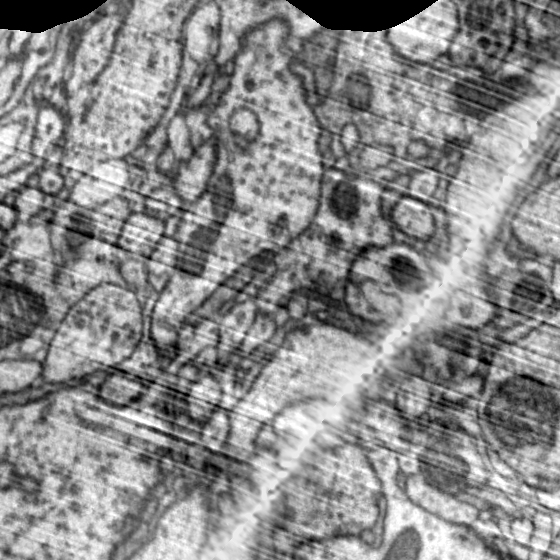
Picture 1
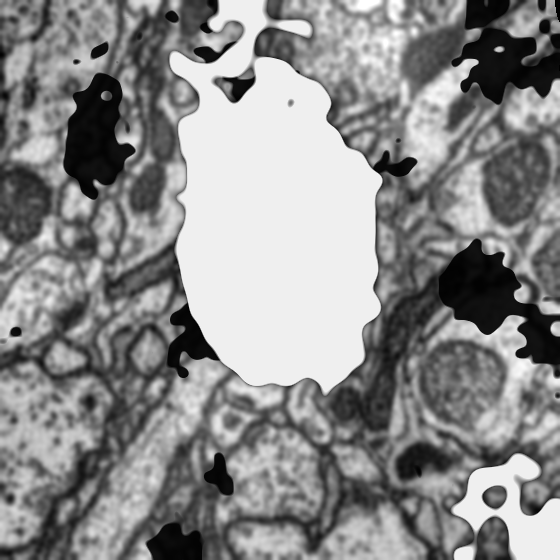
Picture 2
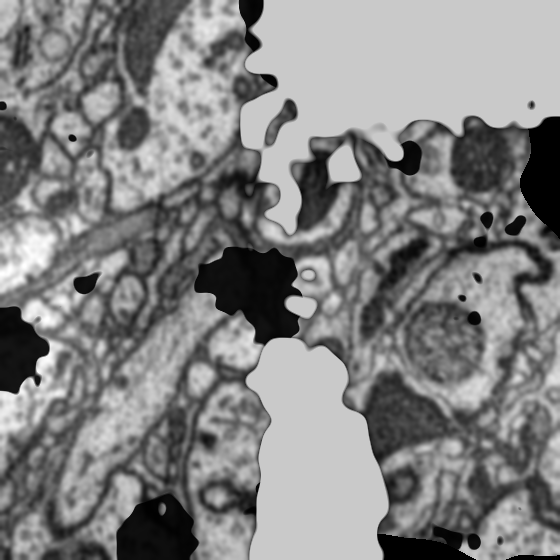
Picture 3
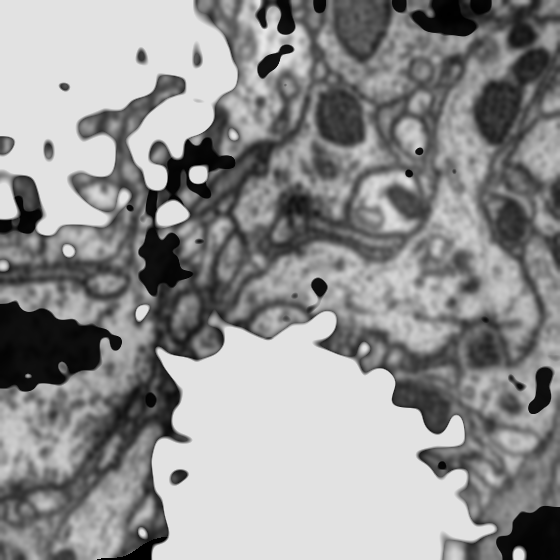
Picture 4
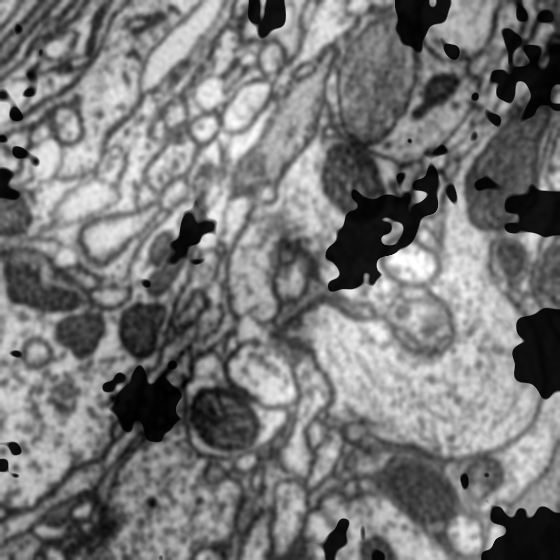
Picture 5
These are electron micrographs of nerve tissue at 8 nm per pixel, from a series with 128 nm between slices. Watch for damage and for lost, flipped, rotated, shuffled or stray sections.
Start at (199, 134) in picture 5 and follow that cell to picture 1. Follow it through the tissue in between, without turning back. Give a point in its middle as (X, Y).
(162, 202)

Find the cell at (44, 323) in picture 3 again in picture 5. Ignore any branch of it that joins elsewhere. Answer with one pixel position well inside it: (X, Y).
(107, 298)

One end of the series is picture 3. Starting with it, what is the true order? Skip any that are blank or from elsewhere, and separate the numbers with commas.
3, 2, 1, 4, 5

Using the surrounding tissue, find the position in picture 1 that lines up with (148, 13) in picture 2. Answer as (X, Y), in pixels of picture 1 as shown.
(210, 49)

